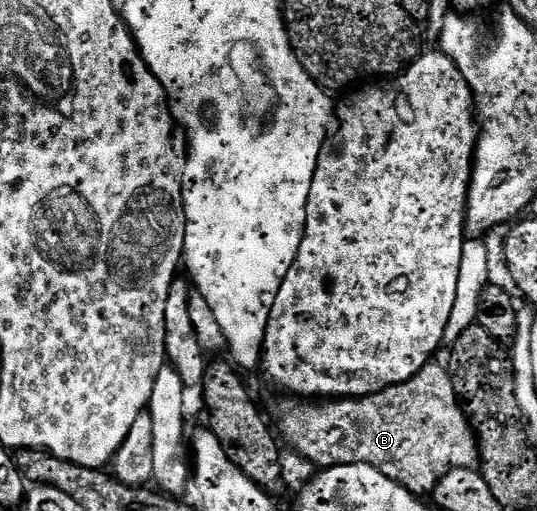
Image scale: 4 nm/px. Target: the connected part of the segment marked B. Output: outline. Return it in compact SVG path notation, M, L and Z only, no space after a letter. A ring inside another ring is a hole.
M445 364L425 365L404 383L396 383L387 389L369 393L366 397L330 399L325 403L286 400L290 401L282 401L274 409L278 416L277 432L283 442L290 441L291 447L304 460L318 465L319 470L337 465L376 467L376 471L388 475L388 479L400 483L400 487L419 495L430 495L442 476L451 469L469 469L479 464L478 438L474 435L462 402L458 400L449 368Z

